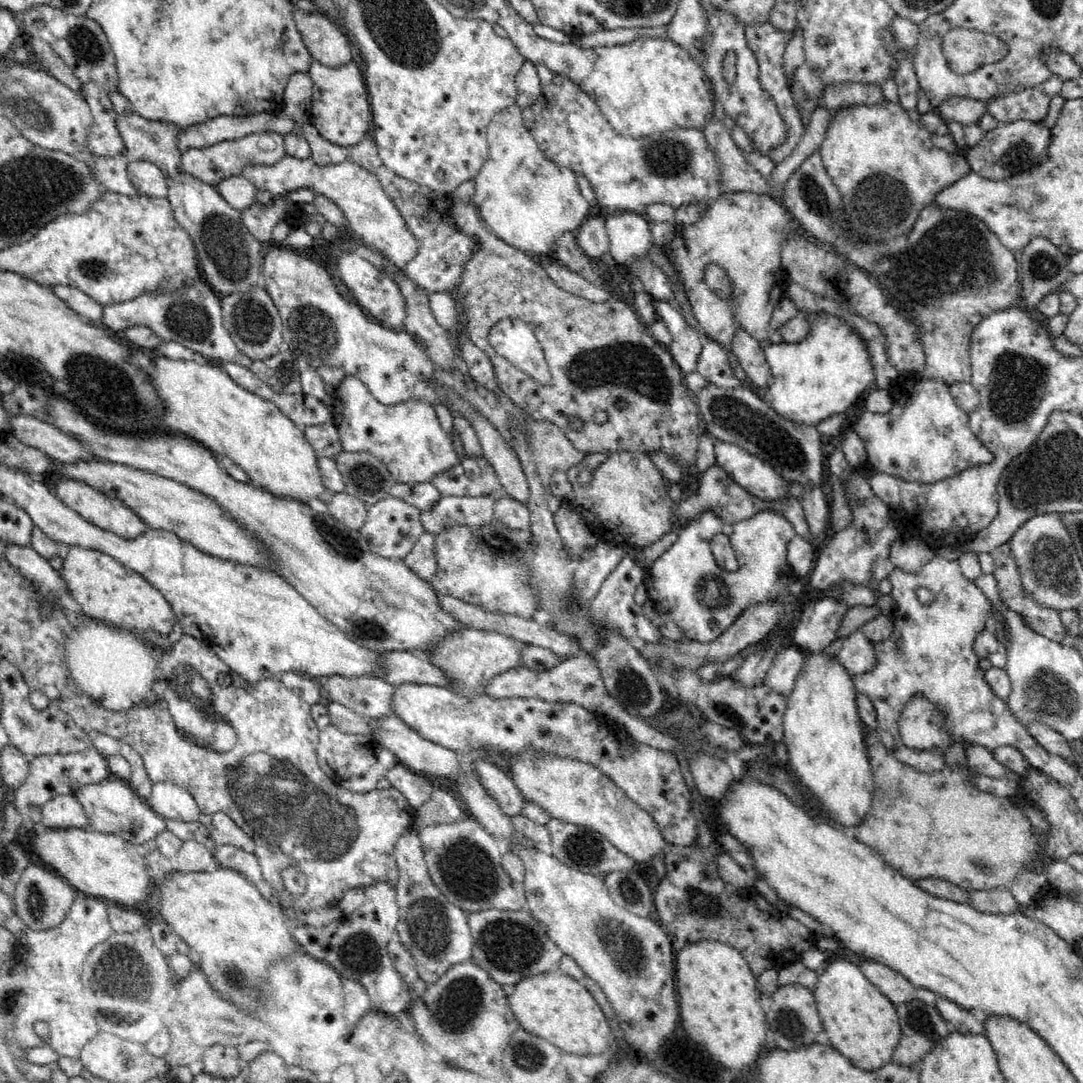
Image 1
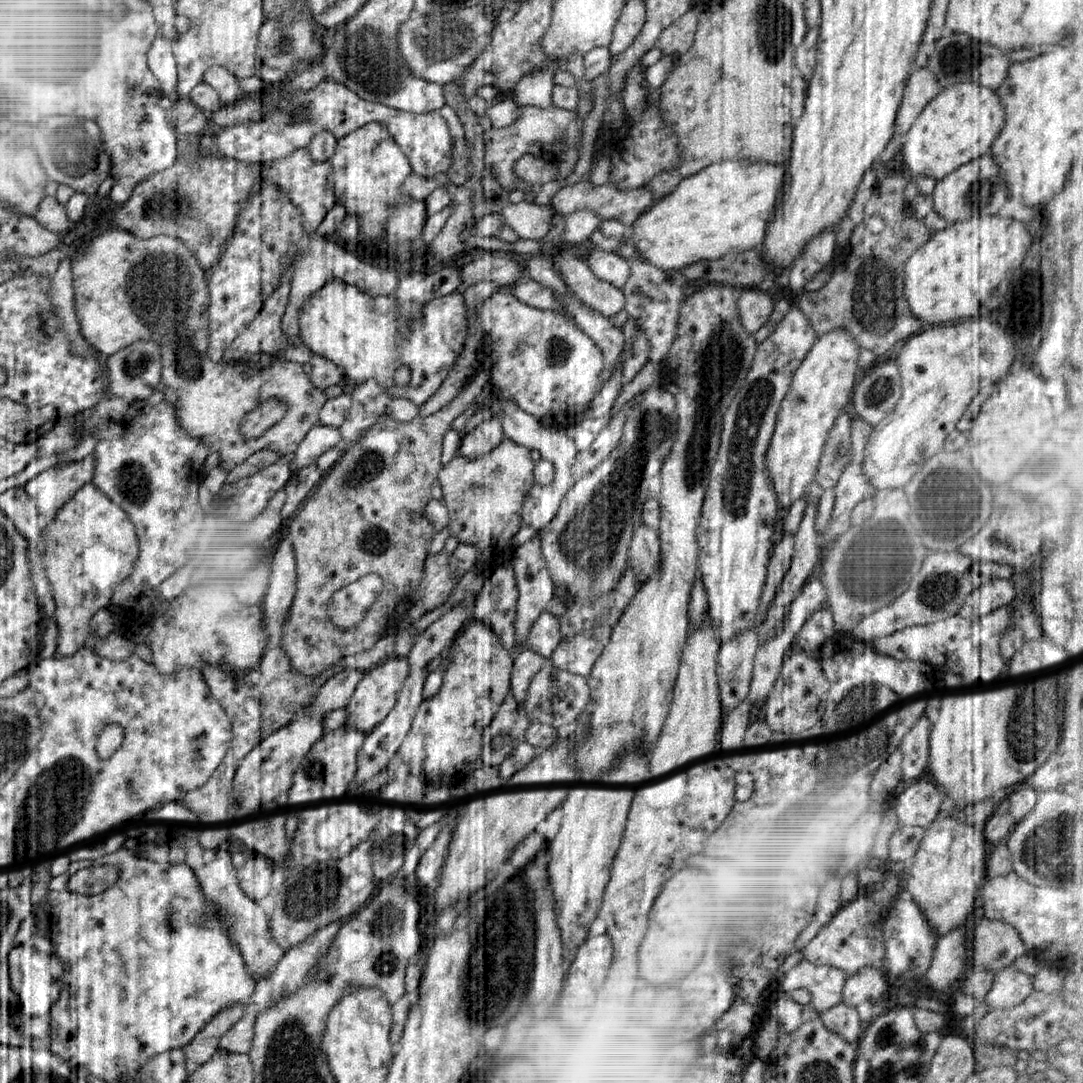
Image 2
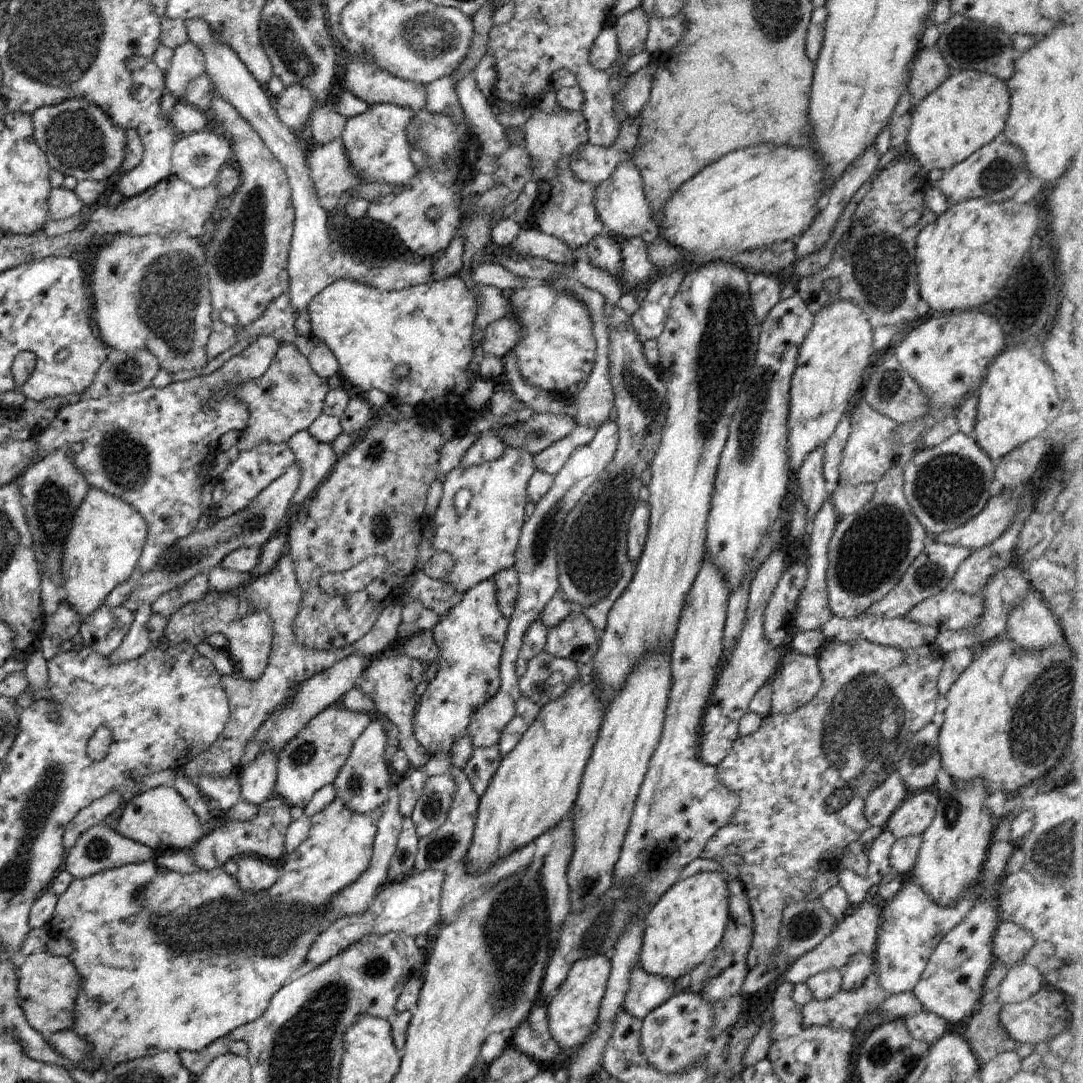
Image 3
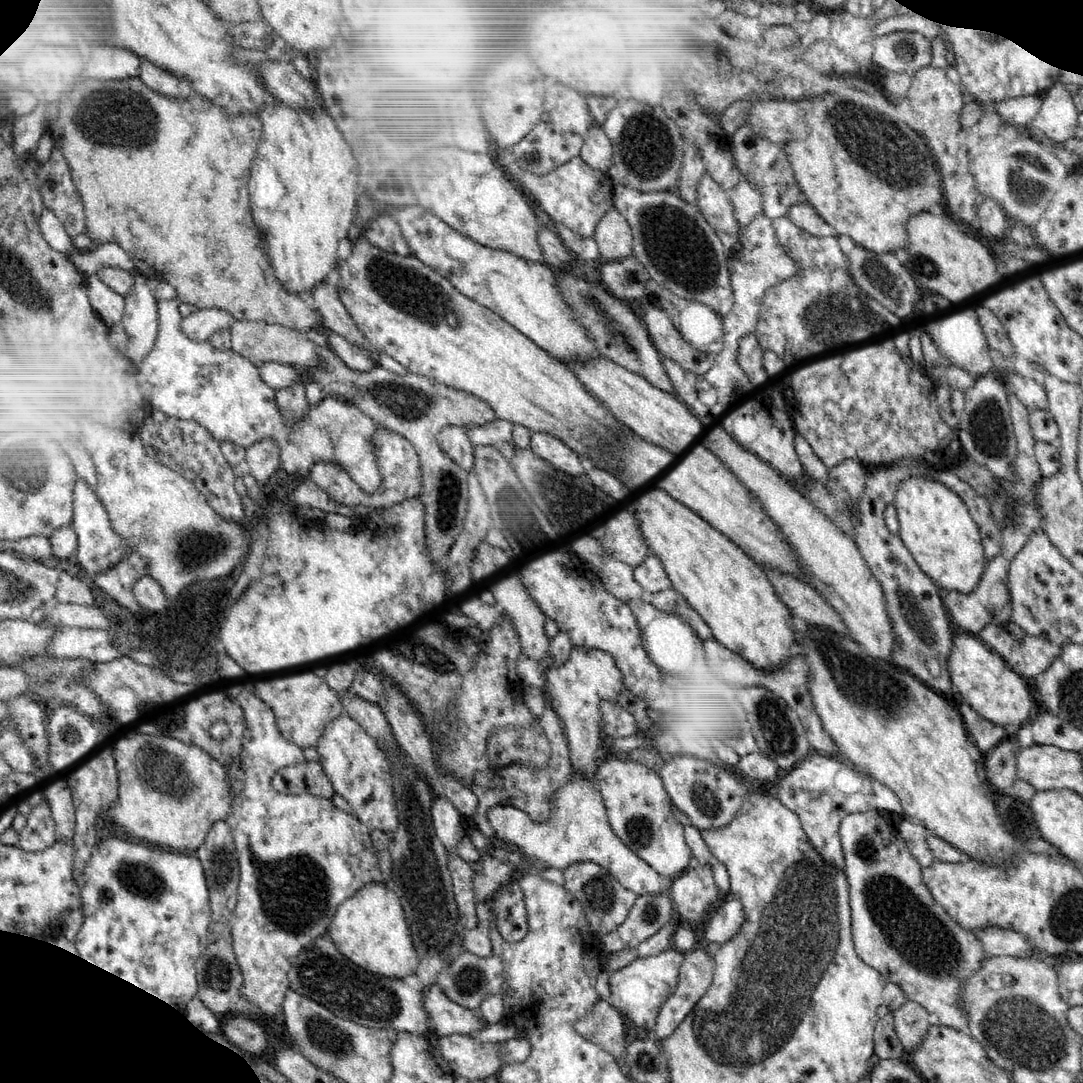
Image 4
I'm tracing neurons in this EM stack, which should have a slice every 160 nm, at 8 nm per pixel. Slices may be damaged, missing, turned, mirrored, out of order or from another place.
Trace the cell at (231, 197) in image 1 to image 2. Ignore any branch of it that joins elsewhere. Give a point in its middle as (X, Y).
(255, 878)

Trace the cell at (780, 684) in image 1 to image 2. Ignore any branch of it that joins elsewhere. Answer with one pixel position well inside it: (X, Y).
(608, 266)

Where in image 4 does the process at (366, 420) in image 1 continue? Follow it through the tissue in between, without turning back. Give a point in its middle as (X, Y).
(570, 592)

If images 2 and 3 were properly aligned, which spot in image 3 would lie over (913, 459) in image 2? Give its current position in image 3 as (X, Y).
(911, 448)

